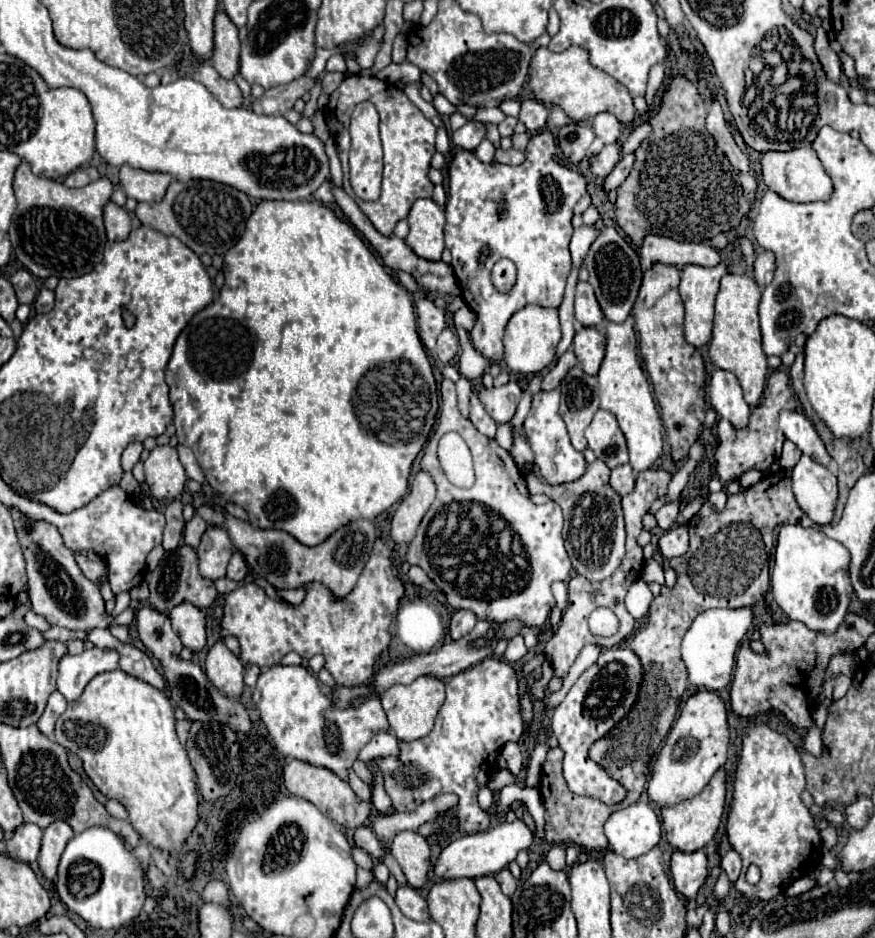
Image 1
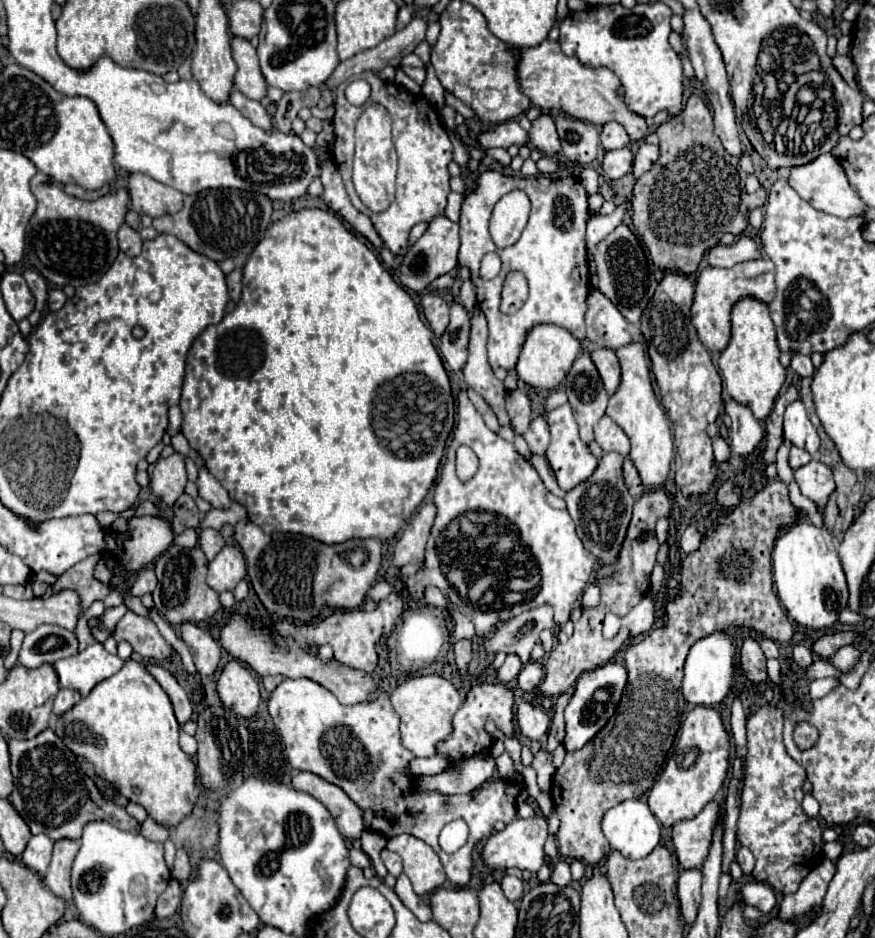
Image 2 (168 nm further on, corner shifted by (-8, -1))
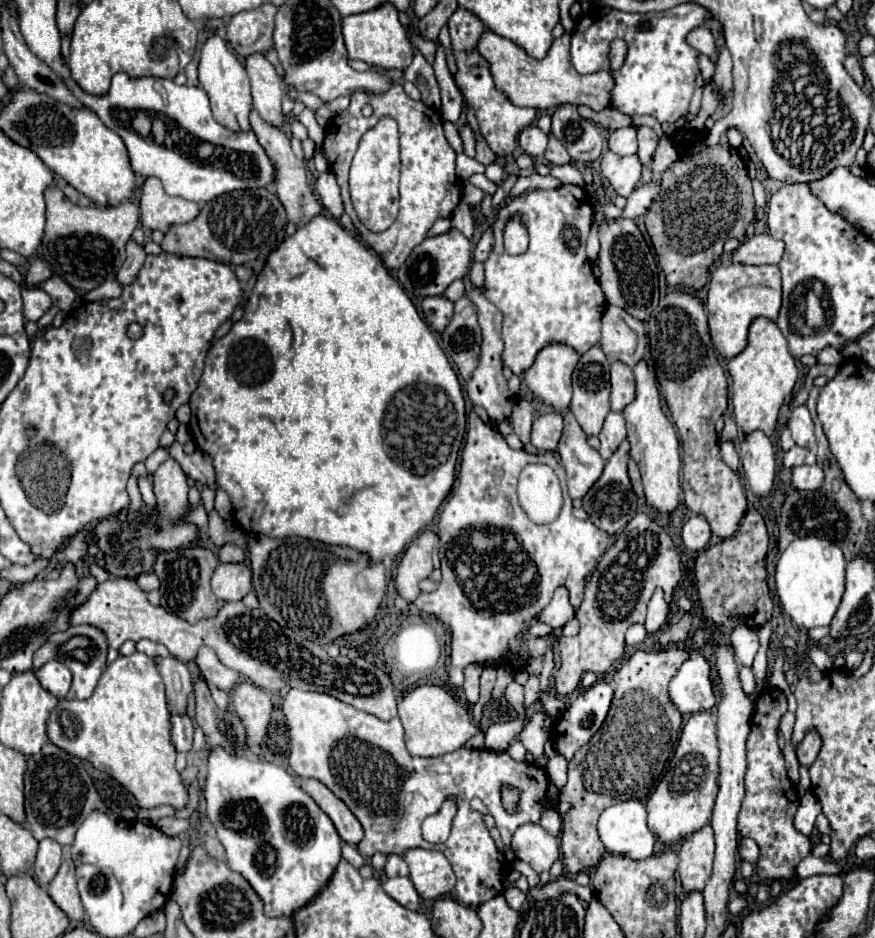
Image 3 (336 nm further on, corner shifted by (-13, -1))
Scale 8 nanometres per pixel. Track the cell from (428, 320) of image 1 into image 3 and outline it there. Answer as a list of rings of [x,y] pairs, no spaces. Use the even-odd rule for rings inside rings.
[[[430,296],[430,298],[424,298],[422,302],[424,318],[436,332],[442,332],[448,326],[452,318],[452,310],[454,310],[454,304],[444,296]]]

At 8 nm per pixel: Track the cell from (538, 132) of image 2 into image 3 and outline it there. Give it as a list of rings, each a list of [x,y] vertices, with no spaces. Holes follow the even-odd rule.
[[[550,134],[550,142],[548,142],[548,150],[546,150],[546,160],[550,164],[558,164],[558,166],[564,166],[564,164],[570,164],[570,156],[568,152],[564,150],[564,146]]]

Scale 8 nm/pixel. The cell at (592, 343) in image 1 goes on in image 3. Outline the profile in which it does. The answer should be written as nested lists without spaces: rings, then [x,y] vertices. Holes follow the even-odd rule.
[[[612,362],[610,382],[612,382],[610,406],[612,406],[614,412],[620,412],[636,396],[636,380],[634,380],[632,368],[630,366],[624,366],[624,362]]]

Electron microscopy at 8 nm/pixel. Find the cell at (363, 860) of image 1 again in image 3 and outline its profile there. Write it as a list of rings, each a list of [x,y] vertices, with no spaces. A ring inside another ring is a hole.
[[[342,844],[342,858],[346,858],[352,866],[356,866],[356,868],[360,868],[366,860],[360,856],[360,852],[358,852],[358,848],[356,846],[352,846],[352,844]]]

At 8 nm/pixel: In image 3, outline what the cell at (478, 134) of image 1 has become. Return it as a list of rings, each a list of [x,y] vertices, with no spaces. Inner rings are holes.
[[[528,126],[526,130],[520,132],[518,144],[532,158],[542,158],[544,156],[544,150],[548,146],[548,134],[542,132],[538,126]]]

